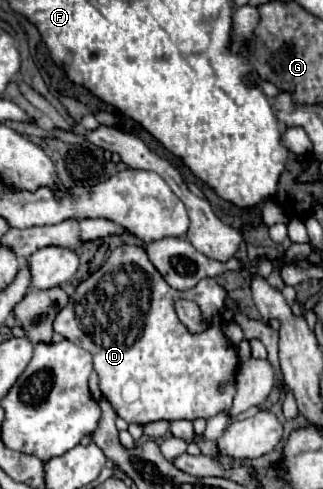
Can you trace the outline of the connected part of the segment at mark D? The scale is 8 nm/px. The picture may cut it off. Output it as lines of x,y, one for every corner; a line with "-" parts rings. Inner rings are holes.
120,245
94,275
78,285
78,289
70,297
70,303
56,315
54,331
60,333
64,339
76,343
78,347
84,347
94,357
100,391
108,399
116,415
122,417
126,423
146,425
160,419
210,419
220,411
230,411
232,399
236,395
234,377
238,371
238,351
236,345
232,345
220,329
220,309
224,305
224,299
226,289
216,279
202,279
190,291
172,289
150,263
144,247
-
178,299
190,299
198,303
202,319
206,323
204,331
190,333
180,323
180,319
176,319
174,301

